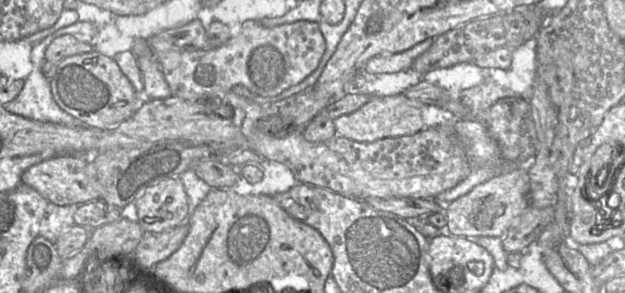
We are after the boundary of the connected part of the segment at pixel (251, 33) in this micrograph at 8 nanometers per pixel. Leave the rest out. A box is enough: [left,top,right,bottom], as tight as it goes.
[156,21,325,106]

